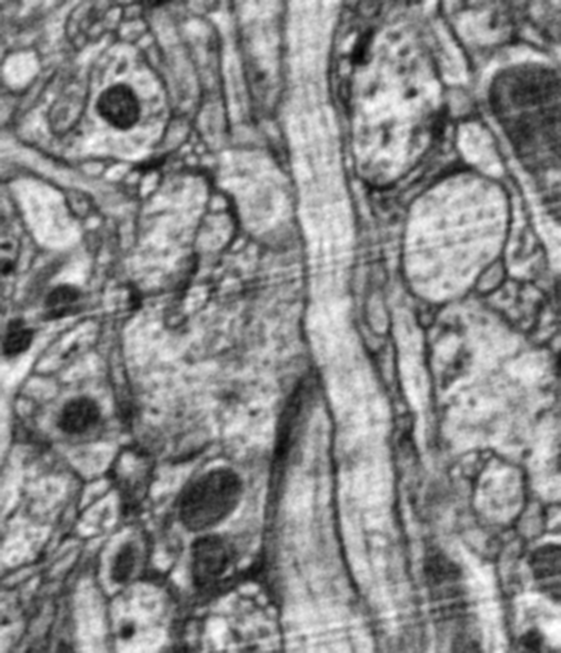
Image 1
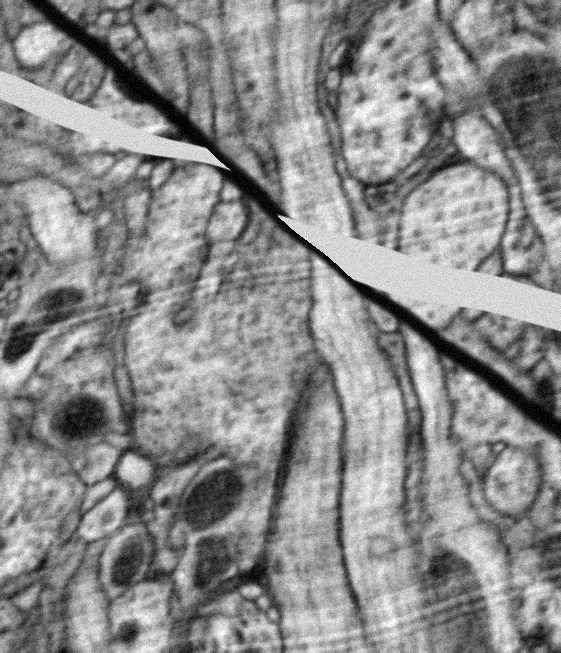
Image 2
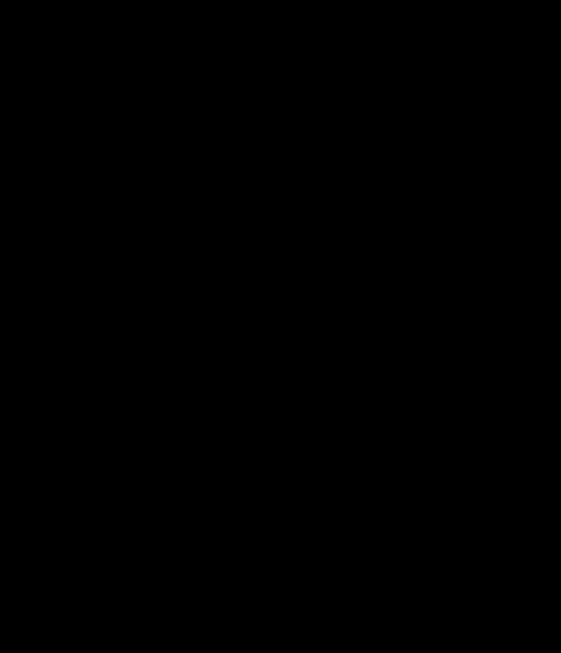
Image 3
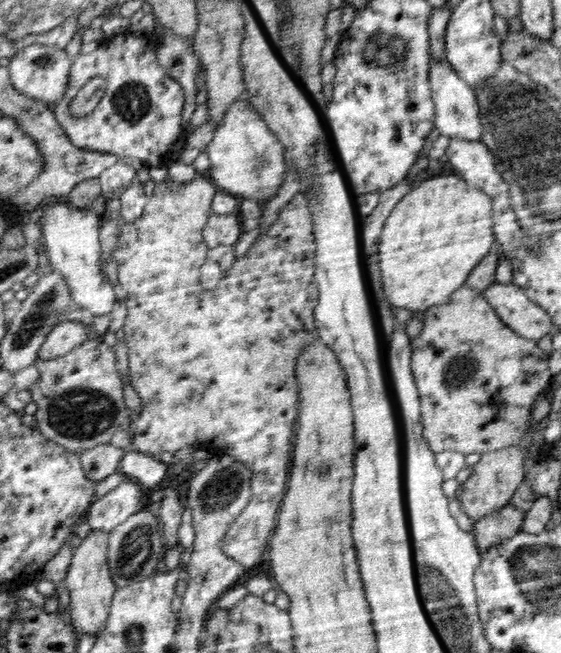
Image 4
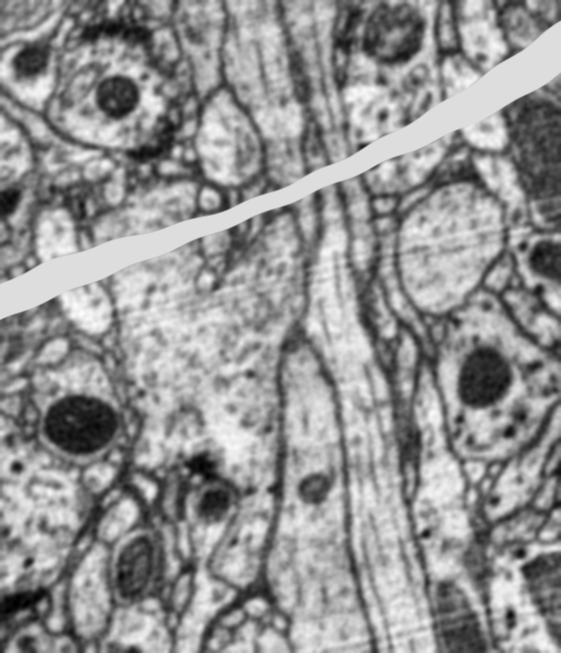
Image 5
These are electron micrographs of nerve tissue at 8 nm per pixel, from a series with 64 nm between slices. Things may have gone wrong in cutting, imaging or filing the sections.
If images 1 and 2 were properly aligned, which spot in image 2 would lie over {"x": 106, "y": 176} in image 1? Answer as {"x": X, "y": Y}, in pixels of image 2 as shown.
{"x": 116, "y": 170}

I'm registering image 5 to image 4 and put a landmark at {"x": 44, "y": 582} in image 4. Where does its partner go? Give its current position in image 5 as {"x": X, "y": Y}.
{"x": 46, "y": 602}

